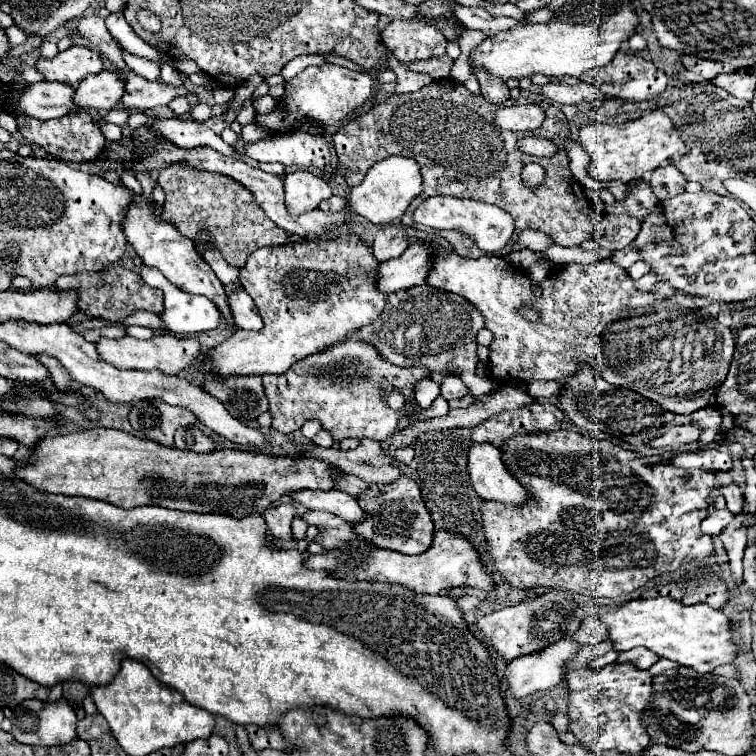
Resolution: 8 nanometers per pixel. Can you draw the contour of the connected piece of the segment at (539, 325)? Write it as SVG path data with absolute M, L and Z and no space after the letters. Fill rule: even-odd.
M434 241L426 243L430 243L432 249L432 265L426 283L436 289L458 293L482 311L486 329L494 333L494 341L490 343L490 375L500 381L560 381L576 373L576 361L584 361L592 365L604 377L604 381L632 389L642 397L656 401L670 413L690 415L702 407L708 407L710 397L716 395L716 389L722 385L728 373L734 353L734 335L730 327L718 323L708 307L700 307L694 297L678 293L668 299L656 299L652 293L634 289L626 271L614 265L610 259L600 259L592 265L570 263L558 273L550 273L542 281L542 295L536 297L530 291L530 277L498 255L464 259L454 249L446 249ZM520 309L534 309L540 319L530 323L524 319Z

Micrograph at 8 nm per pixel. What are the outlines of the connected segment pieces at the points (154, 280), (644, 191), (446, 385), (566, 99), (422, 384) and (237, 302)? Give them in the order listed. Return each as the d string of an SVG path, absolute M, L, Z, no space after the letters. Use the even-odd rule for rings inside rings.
M146 265L142 267L140 277L146 285L158 287L164 291L162 319L168 331L176 335L190 335L190 333L210 331L220 325L222 315L208 297L180 291L160 271L156 273L156 269L150 269Z
M638 179L626 183L626 197L622 201L614 201L612 205L606 207L608 213L632 213L636 219L644 219L648 213L646 209L656 205L656 195L652 193L648 181Z
M446 375L444 381L442 381L442 397L446 401L452 401L452 399L462 399L470 395L470 389L456 377L456 375Z
M548 83L548 85L534 85L530 89L532 93L544 95L554 103L560 105L576 105L582 101L596 101L598 97L602 97L602 91L596 89L590 83L576 83L576 85L566 85L566 83Z
M430 377L418 381L416 387L414 387L414 399L416 399L416 403L418 403L420 407L424 407L424 409L430 407L432 401L434 401L438 395L440 395L440 387L438 387Z
M244 289L232 293L228 299L230 299L232 317L240 329L262 329L262 317L258 315L252 297Z

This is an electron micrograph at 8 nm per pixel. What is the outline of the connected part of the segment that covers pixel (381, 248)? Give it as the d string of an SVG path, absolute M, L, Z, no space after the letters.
M392 225L392 227L384 227L378 231L378 235L372 243L372 253L378 261L388 261L388 259L402 255L408 245L410 245L410 241L408 241L404 227Z

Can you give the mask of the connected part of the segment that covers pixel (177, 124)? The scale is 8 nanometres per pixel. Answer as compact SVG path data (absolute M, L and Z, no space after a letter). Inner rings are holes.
M154 119L152 123L146 125L150 131L156 135L168 139L172 145L182 147L182 149L194 149L194 147L212 147L222 155L234 157L232 145L224 143L220 135L216 135L210 127L198 121L180 121L180 119Z

